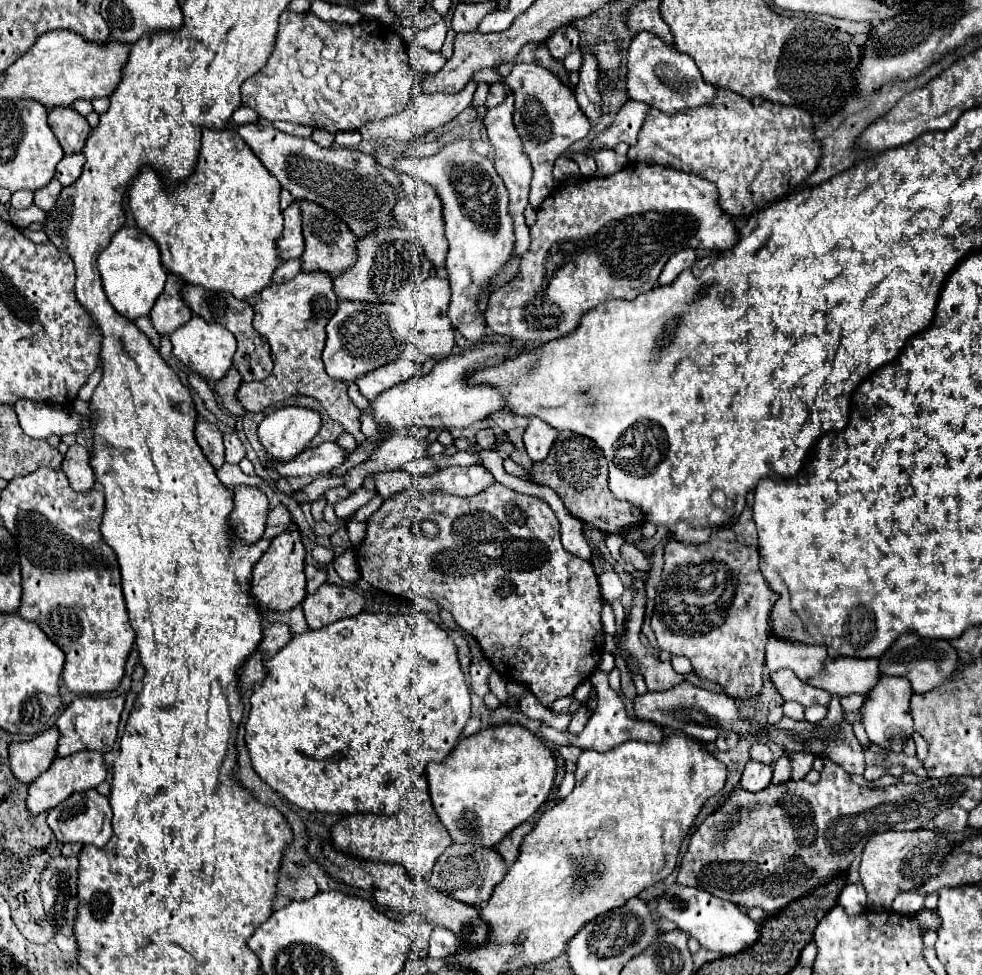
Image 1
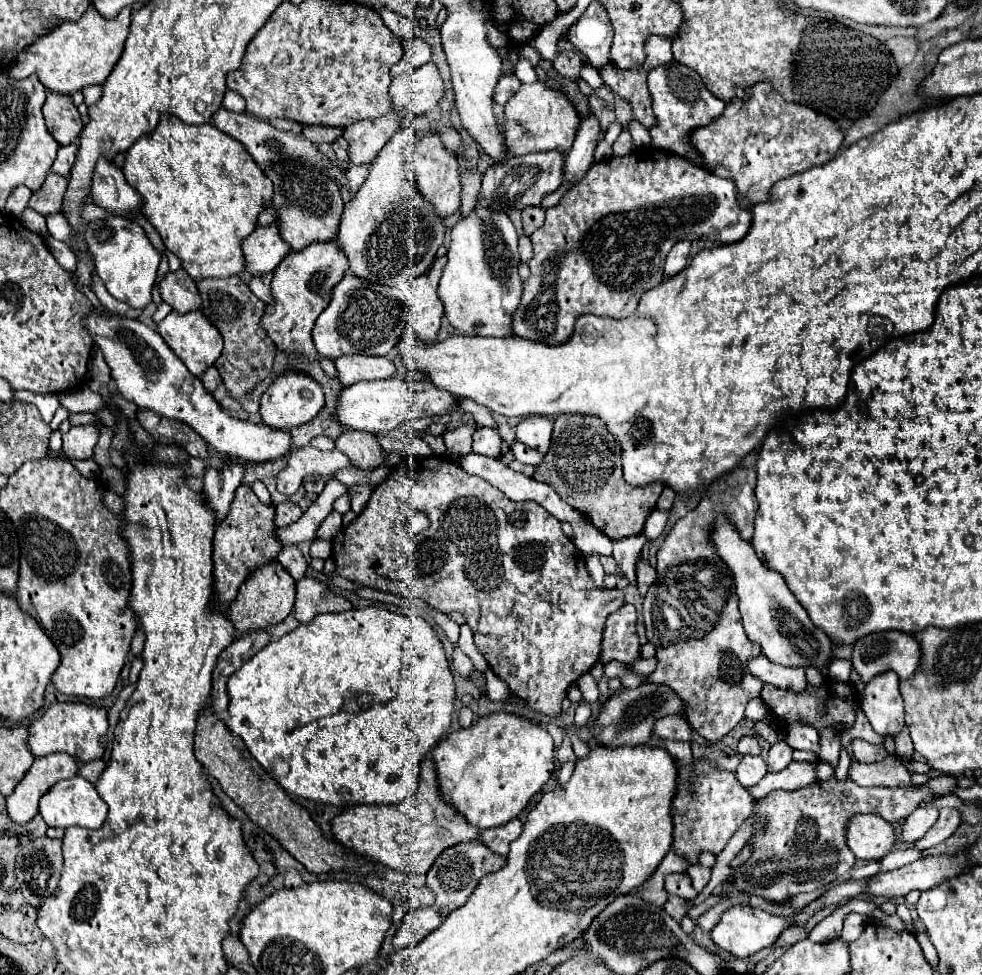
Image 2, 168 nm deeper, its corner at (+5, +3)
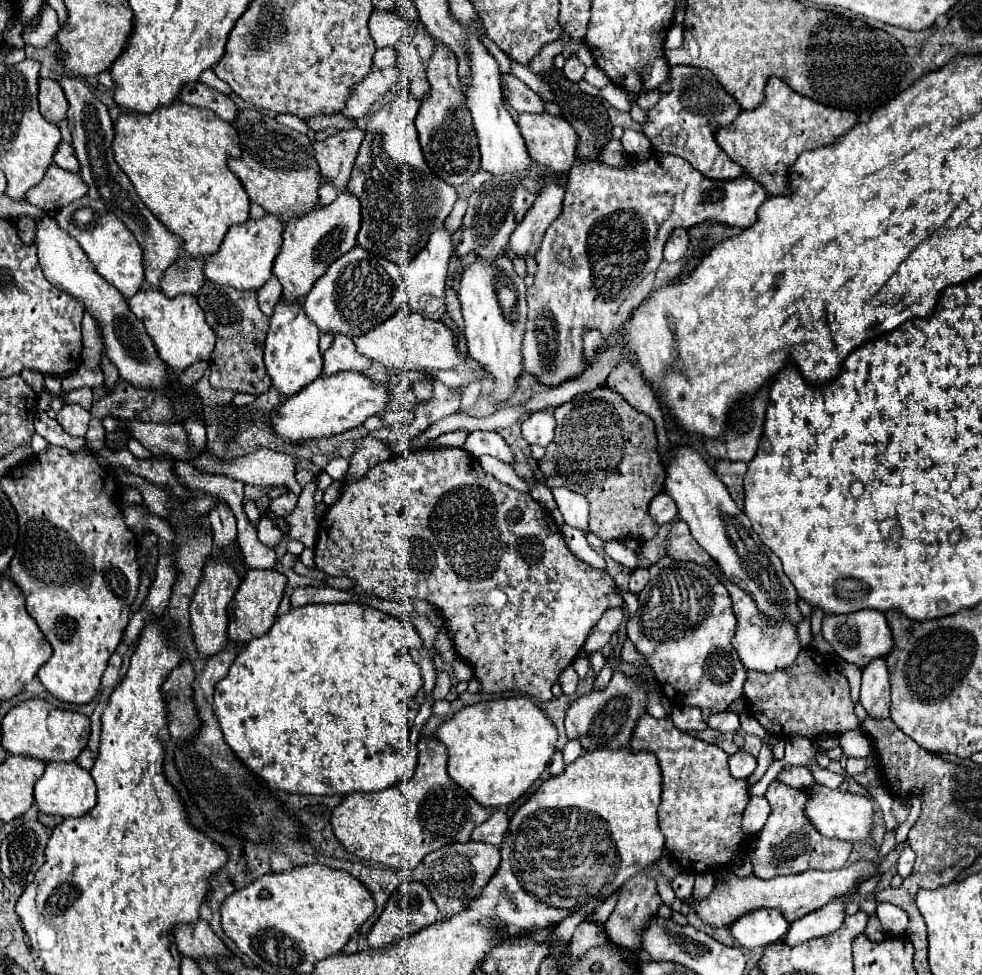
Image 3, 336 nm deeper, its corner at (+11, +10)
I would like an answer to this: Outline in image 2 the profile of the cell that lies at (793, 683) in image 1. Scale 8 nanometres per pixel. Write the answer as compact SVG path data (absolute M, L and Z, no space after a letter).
M765 656L751 660L749 672L753 676L757 676L763 684L771 684L775 688L785 688L785 690L793 690L793 692L801 692L801 694L807 690L807 680L805 680L803 668L787 668L781 664L773 664Z

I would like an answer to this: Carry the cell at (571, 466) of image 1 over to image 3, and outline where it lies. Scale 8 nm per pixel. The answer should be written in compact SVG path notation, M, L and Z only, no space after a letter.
M597 387L587 393L579 393L569 403L563 403L555 411L555 439L547 447L545 459L539 461L541 471L549 479L549 487L565 487L583 495L589 501L589 529L605 541L637 539L649 541L657 535L659 525L649 515L649 503L659 491L663 491L665 471L657 453L655 423L635 411L617 391L609 387Z

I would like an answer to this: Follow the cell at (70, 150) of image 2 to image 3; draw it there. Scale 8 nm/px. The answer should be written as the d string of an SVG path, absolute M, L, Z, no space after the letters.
M61 143L59 145L59 149L57 149L57 153L55 153L55 165L57 167L61 167L61 169L67 169L67 171L71 171L71 173L77 173L81 167L79 167L79 161L77 161L77 157L75 157L75 149L73 149L73 145L71 143Z

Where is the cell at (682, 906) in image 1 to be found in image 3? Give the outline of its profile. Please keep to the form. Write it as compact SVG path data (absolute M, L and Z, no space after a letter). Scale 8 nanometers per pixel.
M757 909L743 915L729 929L745 949L753 949L777 943L789 931L789 923L783 913L775 909Z

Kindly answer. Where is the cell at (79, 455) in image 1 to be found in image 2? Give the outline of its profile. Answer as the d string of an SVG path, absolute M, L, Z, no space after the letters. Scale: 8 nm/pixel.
M71 426L71 430L63 434L63 454L69 460L89 460L93 456L95 444L95 426Z

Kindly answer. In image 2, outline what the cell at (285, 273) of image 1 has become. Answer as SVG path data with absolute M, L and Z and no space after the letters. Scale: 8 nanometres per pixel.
M265 274L265 276L253 276L253 278L249 280L251 292L253 292L259 300L263 300L263 302L271 302L271 294L269 294L271 278L273 278L273 274Z

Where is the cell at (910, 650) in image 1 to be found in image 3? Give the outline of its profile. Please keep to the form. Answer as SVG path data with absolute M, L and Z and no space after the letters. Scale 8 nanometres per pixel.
M861 609L857 613L845 613L845 615L825 615L821 633L825 641L833 645L839 657L843 657L849 663L857 663L861 667L865 667L875 657L885 657L893 649L893 639L885 615L875 609Z

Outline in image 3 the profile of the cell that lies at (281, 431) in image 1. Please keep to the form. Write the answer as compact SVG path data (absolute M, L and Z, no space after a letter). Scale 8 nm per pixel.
M283 297L275 305L275 313L269 319L269 331L267 331L267 347L265 347L265 367L273 381L273 387L281 391L281 395L293 395L297 389L303 389L309 385L309 381L317 379L321 375L321 353L319 353L319 329L317 325L307 317L301 303L285 303Z

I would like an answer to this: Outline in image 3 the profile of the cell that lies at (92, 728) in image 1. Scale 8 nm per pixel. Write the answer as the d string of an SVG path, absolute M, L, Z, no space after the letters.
M43 699L21 701L1 721L1 745L9 755L29 755L39 761L75 761L87 747L89 717L53 707Z

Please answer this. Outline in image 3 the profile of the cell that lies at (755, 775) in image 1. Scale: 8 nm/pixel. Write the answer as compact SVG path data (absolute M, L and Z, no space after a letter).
M743 749L729 755L729 769L735 779L747 779L755 771L755 767L757 767L757 759L753 755L745 753Z

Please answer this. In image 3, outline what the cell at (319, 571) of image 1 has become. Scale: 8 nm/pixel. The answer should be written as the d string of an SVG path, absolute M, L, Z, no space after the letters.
M261 517L259 525L257 525L257 533L259 533L259 541L267 547L275 547L283 537L281 531L277 529L277 525L267 517Z

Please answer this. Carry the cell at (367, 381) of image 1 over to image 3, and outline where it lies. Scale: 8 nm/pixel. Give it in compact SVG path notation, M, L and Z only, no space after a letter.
M337 335L331 347L323 353L323 375L335 375L341 371L363 373L371 361L357 353L353 341L347 335Z

